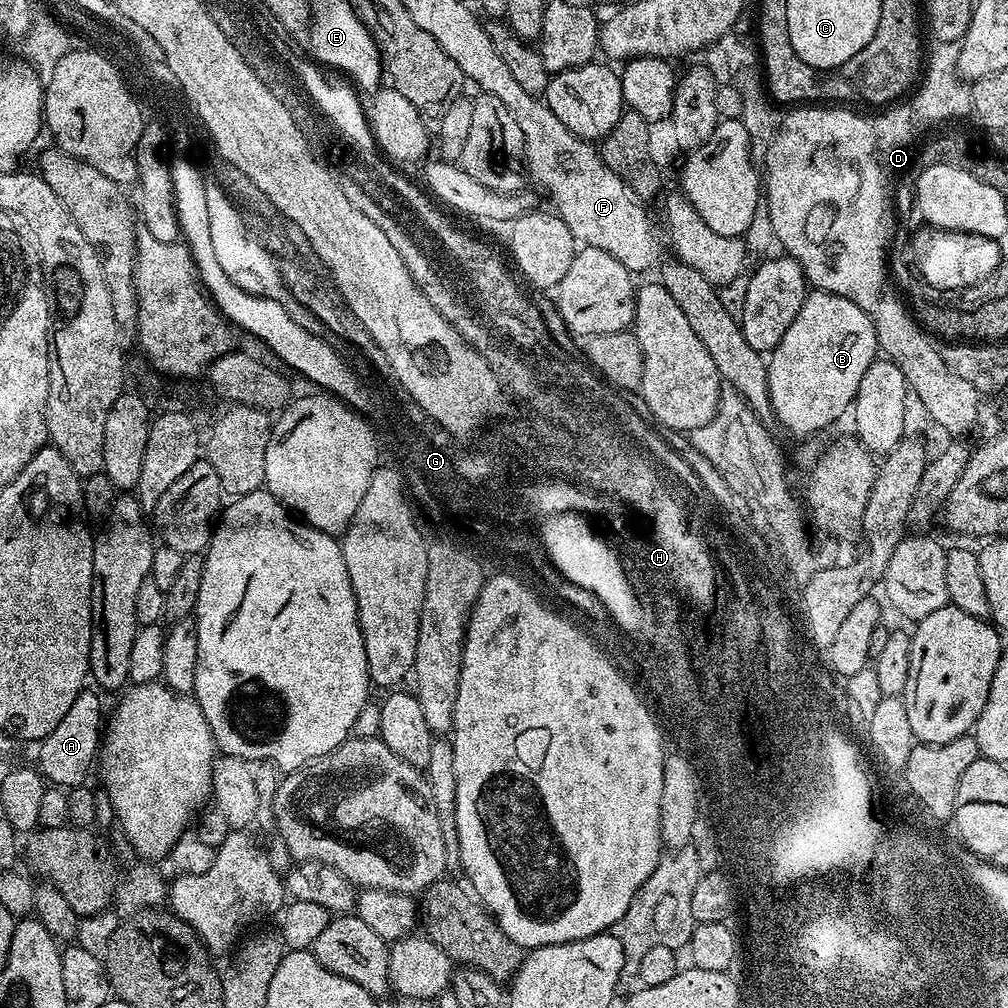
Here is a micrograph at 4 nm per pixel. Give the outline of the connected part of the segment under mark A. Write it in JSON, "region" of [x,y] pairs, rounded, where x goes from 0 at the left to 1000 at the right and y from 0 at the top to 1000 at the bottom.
{"region":[[[84,685],[73,692],[69,704],[62,711],[62,716],[46,728],[46,732],[39,735],[40,758],[38,765],[49,779],[59,780],[70,784],[82,779],[87,770],[87,765],[92,765],[97,754],[97,747],[101,737],[101,723],[105,718],[105,702],[99,699],[100,688],[95,685]]]}

